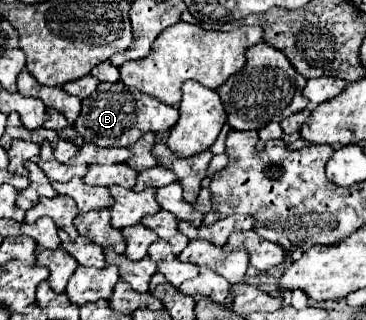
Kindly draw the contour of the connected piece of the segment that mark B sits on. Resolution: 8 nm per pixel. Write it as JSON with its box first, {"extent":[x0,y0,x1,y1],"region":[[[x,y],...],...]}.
{"extent":[73,81,179,147],"region":[[[121,81],[113,85],[97,85],[95,93],[81,101],[81,115],[73,123],[75,131],[83,137],[85,143],[93,143],[99,147],[129,147],[147,131],[165,133],[173,129],[179,113],[175,107],[163,105],[161,101],[139,93],[133,87],[123,85]]]}

